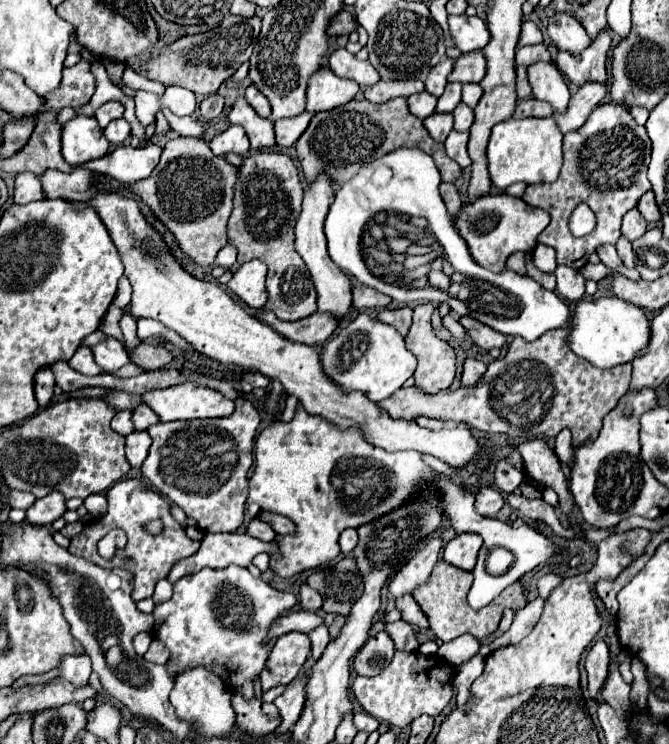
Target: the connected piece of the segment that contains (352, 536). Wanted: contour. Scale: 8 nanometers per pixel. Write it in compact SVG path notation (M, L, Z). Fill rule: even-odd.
M353 528L345 530L345 532L341 534L341 538L339 538L341 554L349 554L349 552L357 546L357 542L359 542L359 538L357 538L357 530L353 530Z

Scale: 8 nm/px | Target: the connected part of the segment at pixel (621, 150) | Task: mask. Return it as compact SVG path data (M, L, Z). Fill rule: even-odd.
M603 102L599 104L587 118L587 122L573 132L567 132L563 138L563 166L559 172L559 178L551 184L529 184L523 200L531 206L543 208L551 214L551 224L549 228L545 228L539 236L539 244L551 246L557 252L557 264L563 266L571 266L575 270L581 270L587 260L585 256L593 254L597 246L601 244L615 244L621 236L621 218L625 212L629 212L631 208L637 206L639 198L651 190L651 182L647 180L647 166L649 166L649 156L651 156L651 140L645 132L643 126L637 126L635 120L631 118L627 106L617 104L617 102ZM585 202L595 218L597 218L597 226L593 228L591 234L575 238L569 232L569 216L571 212L577 208L577 204Z

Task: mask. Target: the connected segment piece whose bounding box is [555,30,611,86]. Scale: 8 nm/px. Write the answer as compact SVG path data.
M603 30L579 54L569 54L569 52L559 50L555 64L575 86L585 84L585 80L605 82L607 80L605 64L607 64L609 48L611 48L611 36L609 36L607 30Z

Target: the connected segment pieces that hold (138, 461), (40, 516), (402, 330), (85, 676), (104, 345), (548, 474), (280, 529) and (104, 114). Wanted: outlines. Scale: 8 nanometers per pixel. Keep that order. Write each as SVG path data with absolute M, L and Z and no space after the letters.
M131 432L125 436L125 456L133 468L141 468L143 460L147 458L151 440L147 432Z
M51 492L27 508L27 522L37 526L51 526L65 514L65 510L65 496L61 496L61 492Z
M397 308L397 310L381 310L377 314L379 322L385 322L389 326L393 326L401 336L407 336L409 332L409 324L413 318L413 308Z
M87 654L69 656L61 662L59 670L61 670L61 678L65 678L77 686L85 686L89 682L89 676L91 676L91 660Z
M105 338L105 340L97 342L95 346L91 346L91 352L93 352L95 362L105 372L115 372L117 368L121 368L121 366L125 366L129 362L127 350L115 338Z
M529 440L519 446L519 452L525 460L527 478L539 486L549 486L559 496L559 510L567 516L573 510L573 496L567 488L567 478L563 474L561 462L555 452L543 440Z
M259 510L257 518L261 522L265 522L265 524L269 524L275 530L275 534L293 534L295 532L295 526L293 526L293 522L289 518L283 518L283 516L273 514L269 510Z
M109 100L109 102L105 102L103 106L99 106L99 108L97 108L95 118L97 118L99 126L101 126L101 128L105 128L111 120L121 118L121 116L123 116L123 110L125 110L125 108L123 108L123 104L121 104L121 102Z

